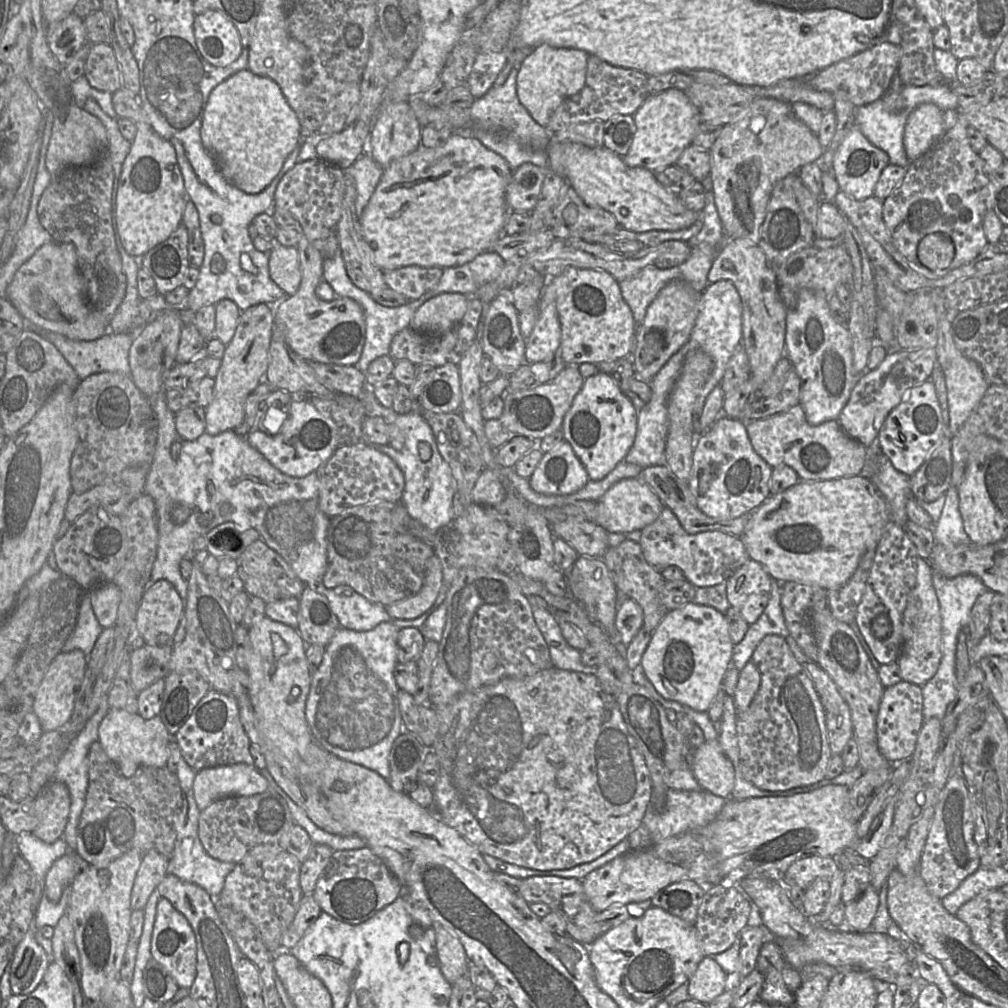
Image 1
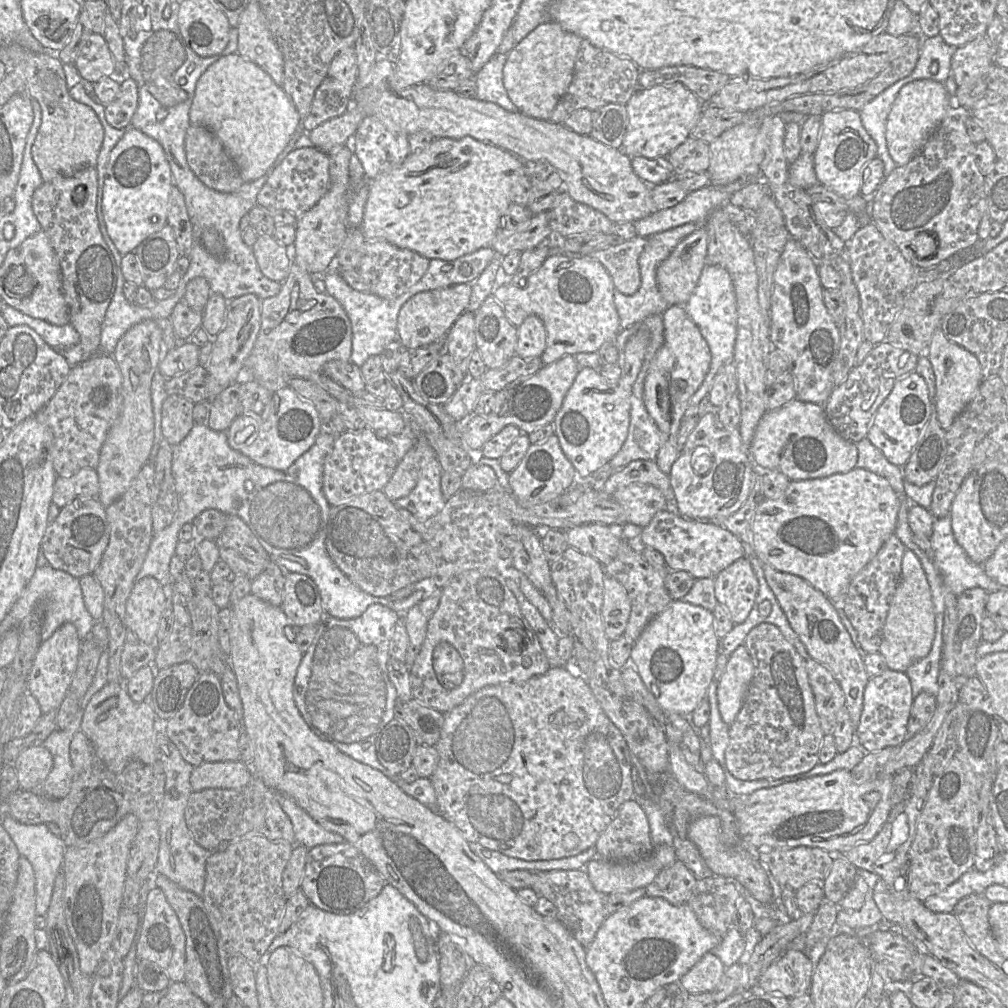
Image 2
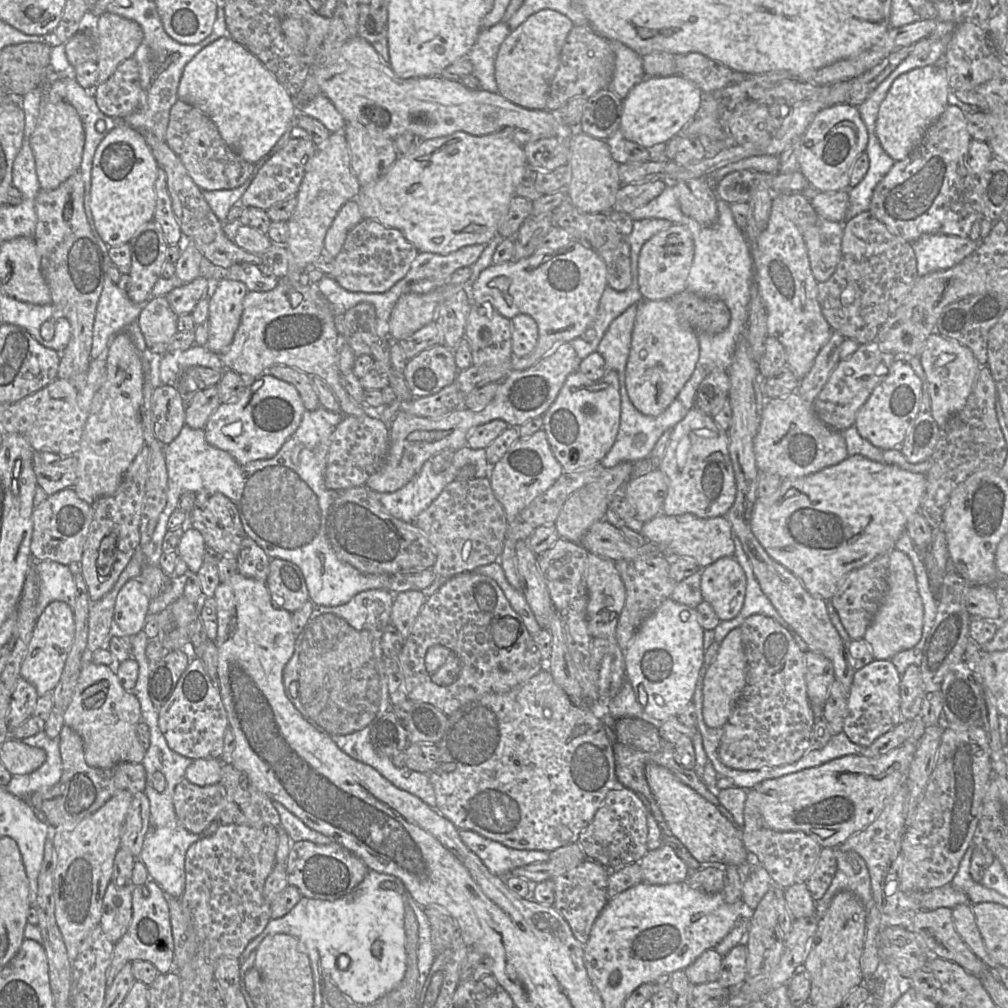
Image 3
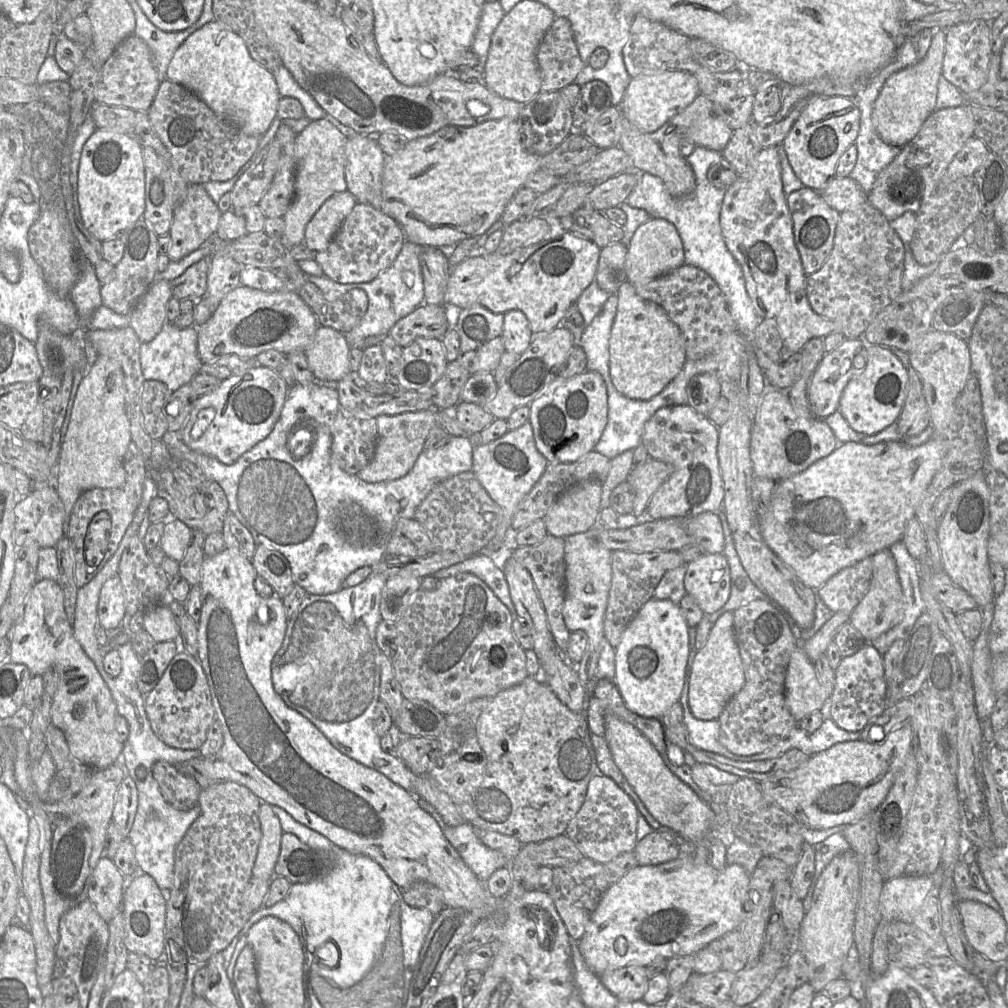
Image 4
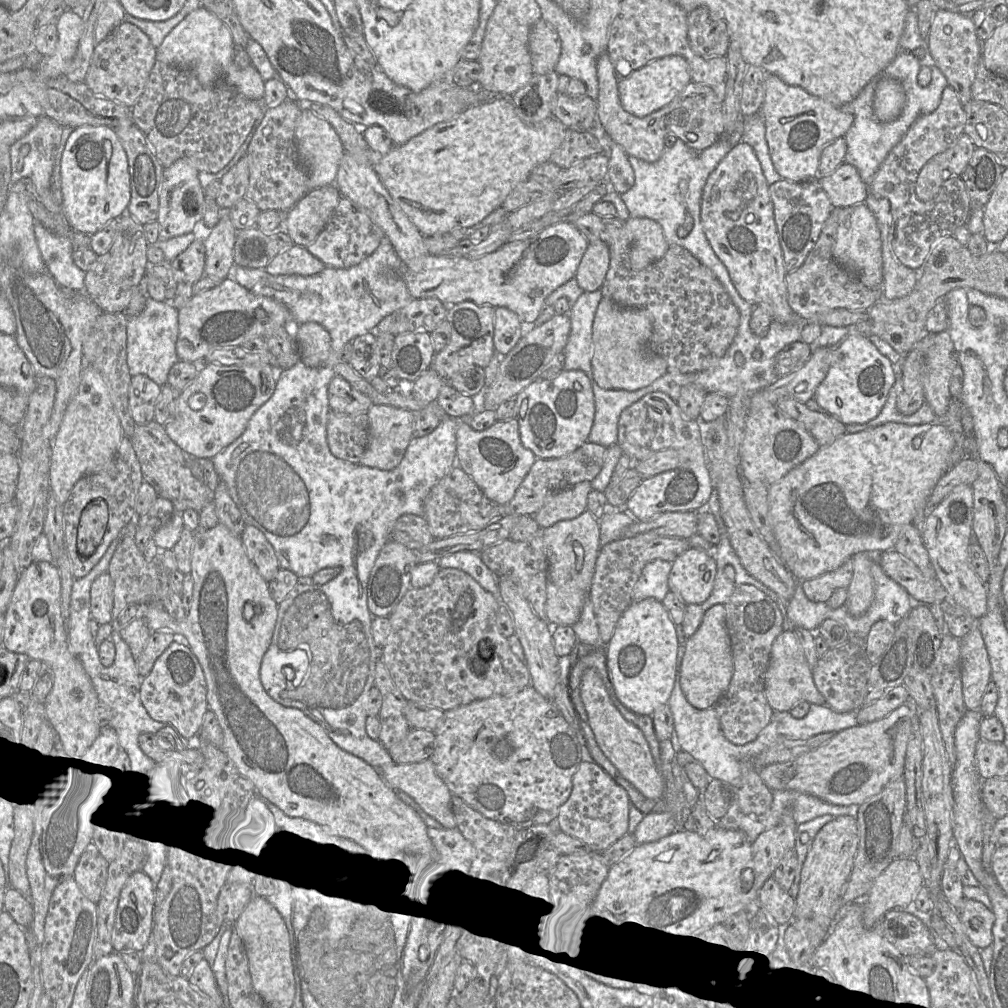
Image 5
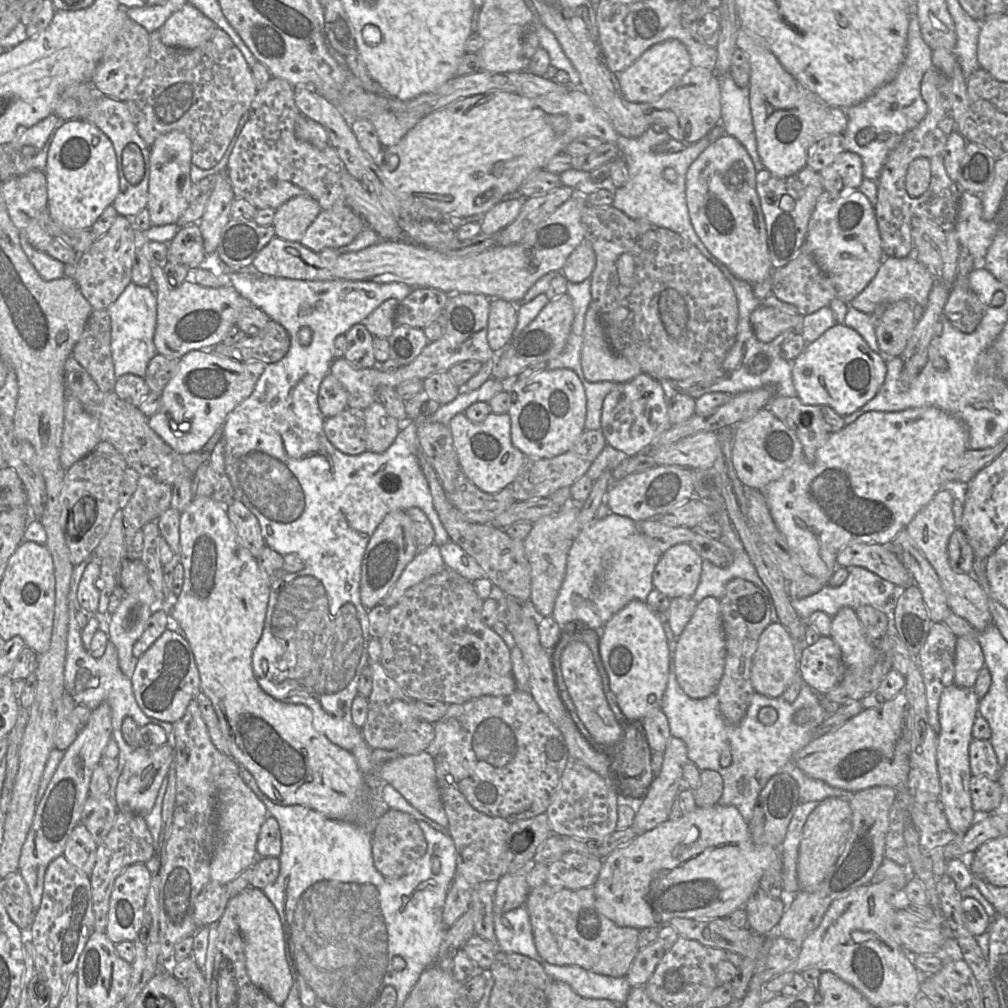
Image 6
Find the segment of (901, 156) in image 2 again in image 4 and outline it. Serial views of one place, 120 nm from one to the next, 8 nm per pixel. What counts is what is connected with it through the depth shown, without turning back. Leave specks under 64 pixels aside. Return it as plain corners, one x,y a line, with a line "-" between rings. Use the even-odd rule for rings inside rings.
935,31
926,57
920,63
892,74
885,81
873,108
874,126
884,143
902,148
917,135
927,117
936,110
944,54
945,31

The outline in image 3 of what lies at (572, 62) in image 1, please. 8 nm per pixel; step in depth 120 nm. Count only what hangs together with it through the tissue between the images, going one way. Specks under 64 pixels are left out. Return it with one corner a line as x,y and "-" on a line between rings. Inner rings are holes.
542,9
510,31
501,44
495,61
498,92
523,108
546,110
551,82
573,26
574,23
566,15
552,9

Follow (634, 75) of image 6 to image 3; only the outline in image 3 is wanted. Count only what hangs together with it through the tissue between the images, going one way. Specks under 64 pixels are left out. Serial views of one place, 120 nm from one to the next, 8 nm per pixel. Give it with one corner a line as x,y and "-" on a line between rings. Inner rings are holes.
647,76
623,100
620,130
624,137
646,149
667,144
696,117
703,92
691,81
679,76

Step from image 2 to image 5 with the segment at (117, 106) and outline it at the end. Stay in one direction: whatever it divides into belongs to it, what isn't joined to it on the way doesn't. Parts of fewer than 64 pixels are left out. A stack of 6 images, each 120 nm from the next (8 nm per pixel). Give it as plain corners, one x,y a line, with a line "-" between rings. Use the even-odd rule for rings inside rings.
124,20
95,46
85,83
95,94
132,107
144,92
157,61
156,50
146,33

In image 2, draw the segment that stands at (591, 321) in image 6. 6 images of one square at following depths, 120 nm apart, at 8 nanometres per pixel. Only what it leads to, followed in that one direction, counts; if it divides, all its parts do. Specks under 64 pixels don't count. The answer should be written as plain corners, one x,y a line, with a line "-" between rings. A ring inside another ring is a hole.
671,305
662,314
664,343
648,362
644,381
644,401
651,417
657,423
662,445
655,463
669,475
682,447
679,445
679,430
692,396
702,385
711,363
709,346
682,305

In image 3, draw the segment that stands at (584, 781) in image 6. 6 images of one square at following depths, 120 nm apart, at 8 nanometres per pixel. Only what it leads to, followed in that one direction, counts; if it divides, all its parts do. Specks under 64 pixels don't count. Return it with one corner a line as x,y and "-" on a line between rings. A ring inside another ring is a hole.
628,788
611,790
593,820
580,833
577,843
587,859
608,870
639,863
649,851
647,816
647,807
634,791

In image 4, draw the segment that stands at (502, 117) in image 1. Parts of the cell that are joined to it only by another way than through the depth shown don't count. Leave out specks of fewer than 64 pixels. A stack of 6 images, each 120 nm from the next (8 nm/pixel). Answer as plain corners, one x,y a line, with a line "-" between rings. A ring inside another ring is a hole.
486,1
485,4
483,5
482,13
480,16
480,20
478,23
478,28
474,36
474,40
472,43
472,48
471,50
478,56
479,58
479,65
480,69
482,71
482,67
485,64
488,56
488,51
490,48
491,44
491,38
496,30
497,26
501,22
505,15
505,12
503,11
503,8
500,5
499,1

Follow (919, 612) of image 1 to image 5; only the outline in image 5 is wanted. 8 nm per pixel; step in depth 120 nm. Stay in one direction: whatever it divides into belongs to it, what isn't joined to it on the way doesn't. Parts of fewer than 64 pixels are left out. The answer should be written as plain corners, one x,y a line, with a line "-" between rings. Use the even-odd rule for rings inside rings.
858,553
851,560
853,577
847,589
848,597
845,606
852,616
863,615
871,606
874,599
874,581
871,566
876,562
880,553

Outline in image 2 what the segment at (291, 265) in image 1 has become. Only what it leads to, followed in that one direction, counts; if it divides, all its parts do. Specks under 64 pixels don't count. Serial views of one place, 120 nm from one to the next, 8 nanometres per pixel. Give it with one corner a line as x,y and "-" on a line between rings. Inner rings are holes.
258,236
252,250
262,274
282,284
288,277
291,267
286,246
282,246
271,236

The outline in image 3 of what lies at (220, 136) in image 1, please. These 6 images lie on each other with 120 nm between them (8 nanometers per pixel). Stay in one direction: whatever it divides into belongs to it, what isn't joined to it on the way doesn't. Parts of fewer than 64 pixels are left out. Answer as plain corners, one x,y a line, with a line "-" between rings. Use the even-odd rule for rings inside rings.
230,35
205,46
187,63
179,82
178,98
206,114
216,125
224,142
251,164
255,164
272,150
296,117
298,108
296,101
276,77

